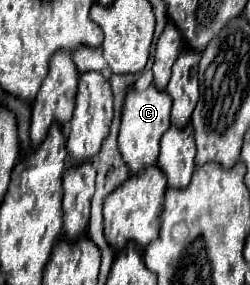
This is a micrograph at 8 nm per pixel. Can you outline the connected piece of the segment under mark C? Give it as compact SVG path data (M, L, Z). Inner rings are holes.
M150 84L142 92L136 92L134 88L126 90L124 104L122 104L122 116L120 116L118 144L120 144L122 156L132 172L140 172L146 166L156 164L158 142L160 142L162 134L166 132L166 128L170 128L170 108L172 108L170 96L164 90L160 92L154 84Z

